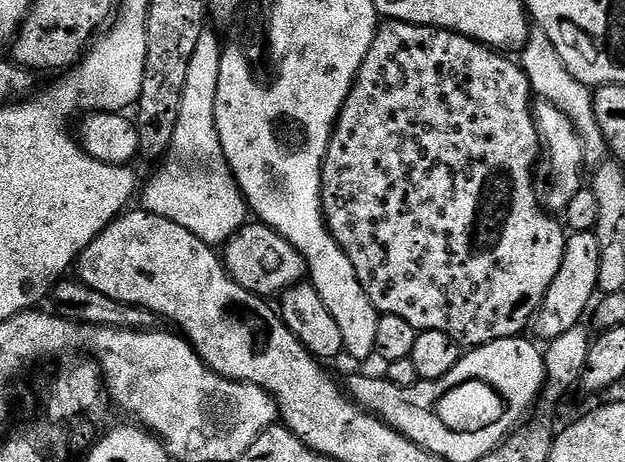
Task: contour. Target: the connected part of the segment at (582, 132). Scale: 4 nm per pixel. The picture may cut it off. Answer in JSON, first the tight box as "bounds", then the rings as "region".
{"bounds":[519,29,606,168],"region":[[[530,29],[527,44],[519,52],[519,65],[525,71],[534,95],[540,101],[555,104],[555,108],[559,108],[559,112],[563,112],[563,116],[567,116],[567,120],[573,122],[585,149],[586,167],[596,168],[606,161],[605,137],[599,128],[599,120],[595,120],[594,91],[587,84],[575,80],[575,76],[571,76],[567,64],[563,64],[563,56],[559,56],[559,52],[555,52],[555,44],[551,44],[551,40],[547,40],[547,36],[542,30]]]}

